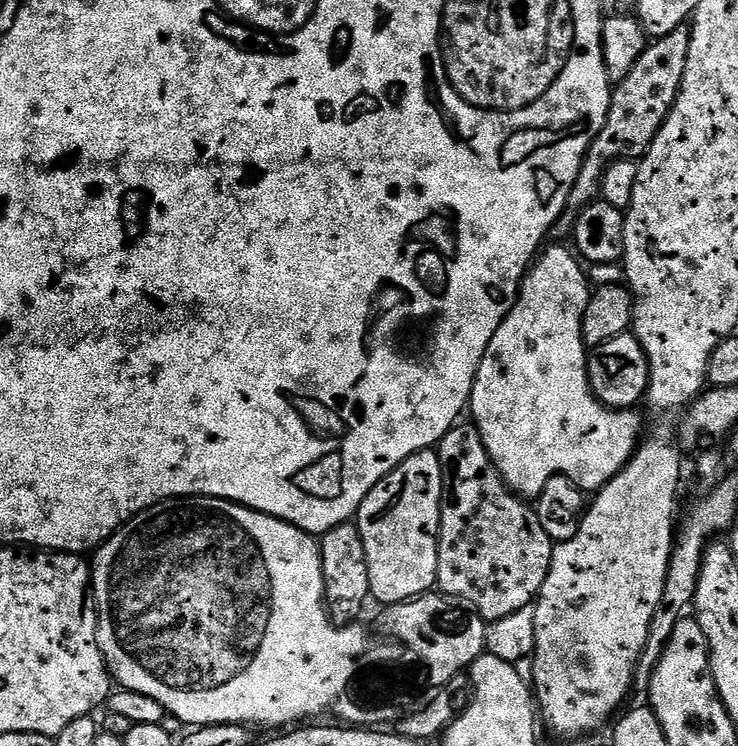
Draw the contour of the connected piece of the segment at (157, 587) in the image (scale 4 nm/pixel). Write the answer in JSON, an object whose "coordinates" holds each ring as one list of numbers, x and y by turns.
{"coordinates":[[182,496,175,500,165,500,163,504,156,504,153,508,139,512,131,520,121,524,115,534,95,549,95,556,96,561,93,559,90,564,92,594,100,621,100,649,108,664,109,673,121,689,154,698,154,702,162,705,165,713,179,720,181,725,257,724,260,728,284,730,289,726,323,717,328,714,328,704,332,704,336,701,336,696,340,696,344,680,348,680,351,668,348,660,357,656,360,648,364,648,363,627,337,626,328,617,317,537,301,528,295,528,293,524,287,524,285,520,245,508,243,504,233,504,230,500,219,500,213,496]]}

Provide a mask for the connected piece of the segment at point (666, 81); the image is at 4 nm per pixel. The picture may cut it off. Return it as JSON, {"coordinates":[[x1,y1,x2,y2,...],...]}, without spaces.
{"coordinates":[[685,26,653,39,642,58,634,62,634,70,630,70,630,74,626,74,626,78,613,87,606,126,602,126,594,142,590,142,588,153,578,170,578,178,574,178,574,186,570,186,570,198,552,227,550,236,553,241,567,241,572,235,578,214,582,214,586,205,601,199,600,187,608,165,616,160,639,161,648,153,650,142,654,142,658,130,662,130,680,92,682,74,686,74,686,54,690,54,691,37,691,27]]}

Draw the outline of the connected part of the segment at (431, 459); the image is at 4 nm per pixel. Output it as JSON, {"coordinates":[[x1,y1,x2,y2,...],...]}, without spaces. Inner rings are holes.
{"coordinates":[[425,450,410,454,366,498,356,511,354,522,362,534,362,546,366,546,366,562,370,574,370,596,380,606,405,604,415,596,431,593,437,587,438,546,440,545,440,503,444,493,444,467,439,451]]}

